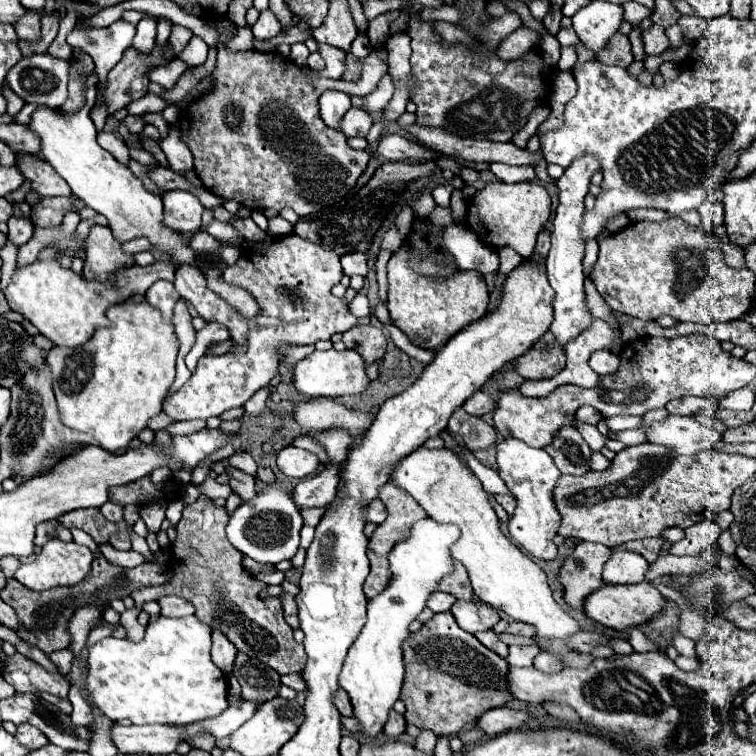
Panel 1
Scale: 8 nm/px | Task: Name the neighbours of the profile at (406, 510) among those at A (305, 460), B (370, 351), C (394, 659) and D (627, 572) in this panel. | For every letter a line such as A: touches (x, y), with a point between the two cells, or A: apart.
A: apart
B: apart
C: touches (390, 552)
D: apart

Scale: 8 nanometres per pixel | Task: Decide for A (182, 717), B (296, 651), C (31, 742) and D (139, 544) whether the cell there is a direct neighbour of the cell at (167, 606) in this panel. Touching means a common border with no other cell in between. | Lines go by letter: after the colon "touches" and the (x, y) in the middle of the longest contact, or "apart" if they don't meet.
A: touches (176, 617)
B: touches (182, 597)
C: apart
D: apart

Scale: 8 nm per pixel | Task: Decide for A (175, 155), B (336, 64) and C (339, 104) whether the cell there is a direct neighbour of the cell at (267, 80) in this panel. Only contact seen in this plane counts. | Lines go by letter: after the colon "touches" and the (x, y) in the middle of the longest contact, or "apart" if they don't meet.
A: touches (186, 145)
B: touches (324, 77)
C: touches (319, 107)

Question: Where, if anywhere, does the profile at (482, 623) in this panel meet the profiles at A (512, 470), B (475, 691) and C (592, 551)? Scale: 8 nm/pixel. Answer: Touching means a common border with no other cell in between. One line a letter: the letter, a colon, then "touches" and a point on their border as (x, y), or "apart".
A: apart
B: touches (459, 625)
C: apart

